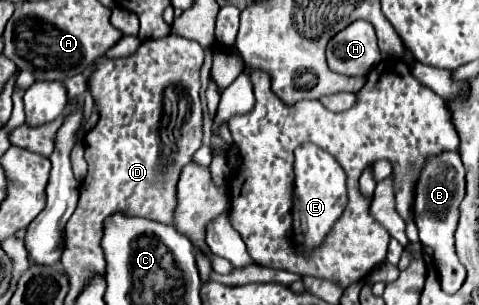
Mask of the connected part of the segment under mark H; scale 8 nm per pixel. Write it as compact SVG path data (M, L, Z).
M366 20L352 22L340 30L326 46L330 70L344 76L364 76L380 62L374 26Z

